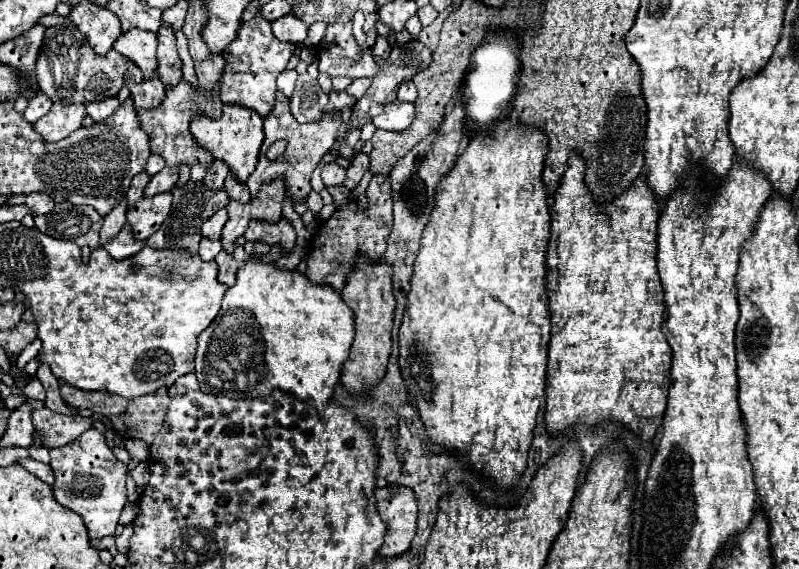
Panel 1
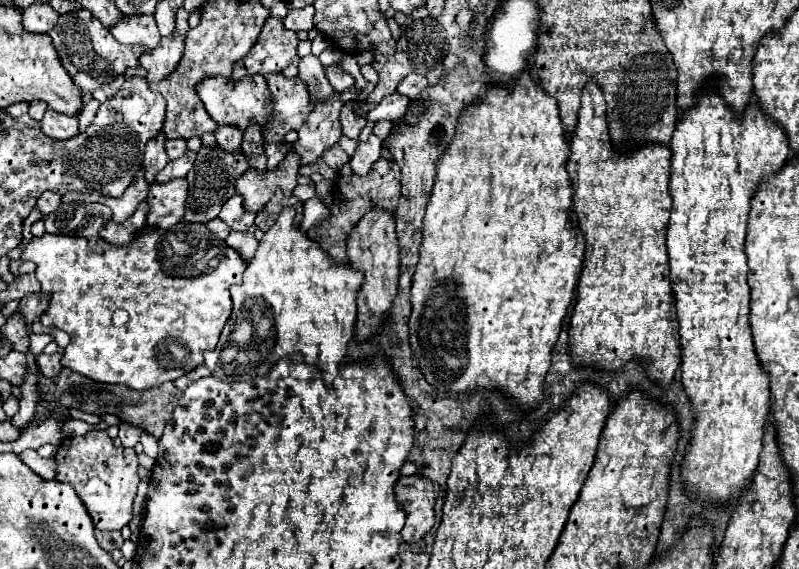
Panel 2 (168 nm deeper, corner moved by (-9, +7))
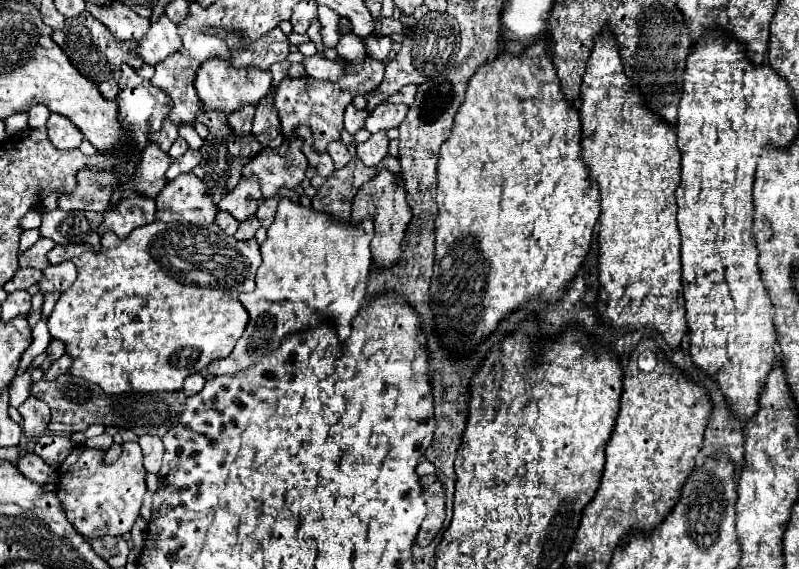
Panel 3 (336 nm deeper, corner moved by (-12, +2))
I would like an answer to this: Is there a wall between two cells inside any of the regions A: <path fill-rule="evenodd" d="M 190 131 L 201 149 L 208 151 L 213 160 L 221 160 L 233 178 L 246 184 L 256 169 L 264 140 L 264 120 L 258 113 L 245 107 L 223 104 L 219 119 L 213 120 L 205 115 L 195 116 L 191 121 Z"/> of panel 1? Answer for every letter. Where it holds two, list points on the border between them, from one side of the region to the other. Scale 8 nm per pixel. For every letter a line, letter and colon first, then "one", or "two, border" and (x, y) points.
A: one

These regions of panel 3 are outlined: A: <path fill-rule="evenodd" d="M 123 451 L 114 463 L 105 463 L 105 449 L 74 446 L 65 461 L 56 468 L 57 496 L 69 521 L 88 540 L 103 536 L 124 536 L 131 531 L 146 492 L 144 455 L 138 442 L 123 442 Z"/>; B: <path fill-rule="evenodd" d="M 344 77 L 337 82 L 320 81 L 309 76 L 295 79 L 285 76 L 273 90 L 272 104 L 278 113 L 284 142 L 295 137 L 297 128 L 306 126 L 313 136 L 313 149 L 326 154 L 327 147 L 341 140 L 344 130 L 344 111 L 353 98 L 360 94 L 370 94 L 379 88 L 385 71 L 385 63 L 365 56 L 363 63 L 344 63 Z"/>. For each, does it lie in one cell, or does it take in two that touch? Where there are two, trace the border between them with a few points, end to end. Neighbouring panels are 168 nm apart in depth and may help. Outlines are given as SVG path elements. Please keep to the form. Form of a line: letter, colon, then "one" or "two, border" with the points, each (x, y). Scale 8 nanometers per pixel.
A: one
B: one

